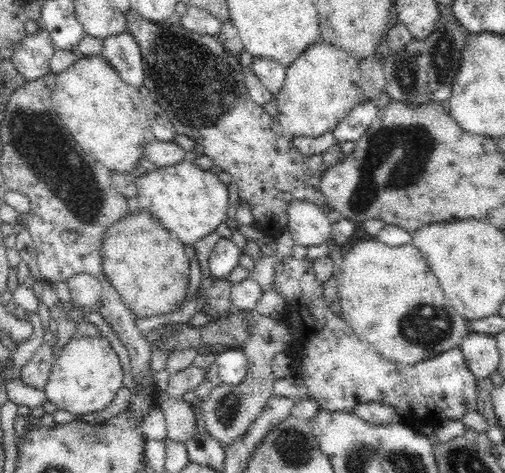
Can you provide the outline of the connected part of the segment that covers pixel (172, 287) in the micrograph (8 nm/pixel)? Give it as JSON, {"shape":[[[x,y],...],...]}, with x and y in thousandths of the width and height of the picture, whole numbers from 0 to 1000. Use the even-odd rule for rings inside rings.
{"shape":[[[283,444],[267,448],[265,452],[255,448],[251,457],[246,457],[240,465],[230,465],[218,480],[212,480],[202,503],[202,518],[198,520],[198,539],[202,541],[204,554],[204,581],[216,590],[226,613],[232,615],[232,622],[244,632],[244,638],[271,670],[287,672],[287,668],[315,668],[317,664],[335,664],[335,660],[354,655],[350,649],[358,643],[358,634],[362,634],[374,600],[378,552],[366,537],[366,518],[349,501],[343,501],[329,482],[323,482],[323,476],[307,463],[307,459],[301,459],[299,450]]]}

